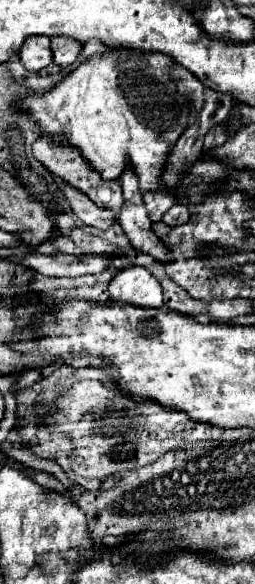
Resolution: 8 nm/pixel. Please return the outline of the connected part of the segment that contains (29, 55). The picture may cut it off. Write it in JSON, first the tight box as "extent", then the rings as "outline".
{"extent":[20,37,52,71],"outline":[[[32,37],[26,39],[20,49],[20,61],[28,71],[40,71],[52,63],[52,49],[48,37]]]}

